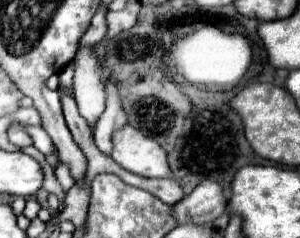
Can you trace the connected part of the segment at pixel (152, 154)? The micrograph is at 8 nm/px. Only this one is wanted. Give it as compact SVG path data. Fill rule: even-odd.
M132 126L114 132L112 158L128 172L144 178L172 178L164 148Z

